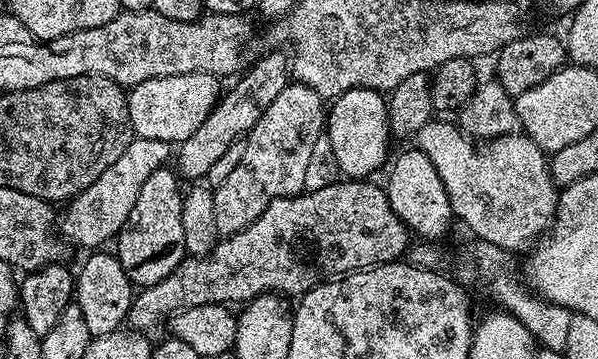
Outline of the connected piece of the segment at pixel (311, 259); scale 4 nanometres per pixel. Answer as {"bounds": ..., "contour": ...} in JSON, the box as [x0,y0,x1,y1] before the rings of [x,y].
{"bounds":[126,179,409,331],"contour":[[[340,179],[332,183],[329,187],[321,187],[321,191],[302,192],[298,197],[278,197],[273,199],[273,203],[269,203],[269,207],[265,207],[265,211],[261,211],[261,215],[257,219],[253,219],[253,223],[249,223],[249,227],[239,229],[236,233],[224,236],[218,242],[211,253],[204,257],[186,256],[181,263],[177,263],[177,267],[173,267],[173,271],[169,271],[169,275],[165,275],[165,279],[161,279],[161,283],[153,283],[146,287],[140,288],[138,292],[132,296],[131,309],[127,312],[126,324],[135,331],[151,331],[158,321],[166,322],[172,315],[181,313],[189,307],[201,307],[202,305],[225,305],[230,306],[231,301],[241,301],[240,303],[248,303],[255,297],[261,296],[263,293],[276,293],[286,295],[291,299],[298,299],[311,290],[314,285],[318,285],[324,279],[335,279],[340,275],[354,273],[360,269],[373,269],[376,265],[383,265],[387,261],[400,260],[406,254],[409,248],[409,230],[397,214],[393,211],[393,207],[389,203],[386,192],[382,188],[379,189],[367,179]]]}

